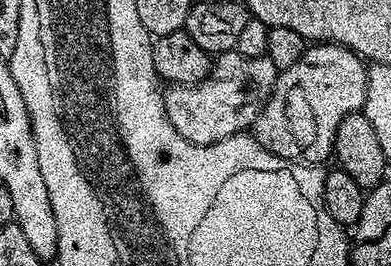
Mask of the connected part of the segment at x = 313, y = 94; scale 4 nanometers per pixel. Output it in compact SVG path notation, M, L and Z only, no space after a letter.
M313 44L308 47L307 56L291 68L280 71L273 92L265 99L265 105L257 114L251 127L252 137L264 150L269 150L285 162L295 162L310 168L316 162L327 159L333 152L335 132L348 114L356 114L365 105L367 96L367 66L361 55L348 50L344 44Z

